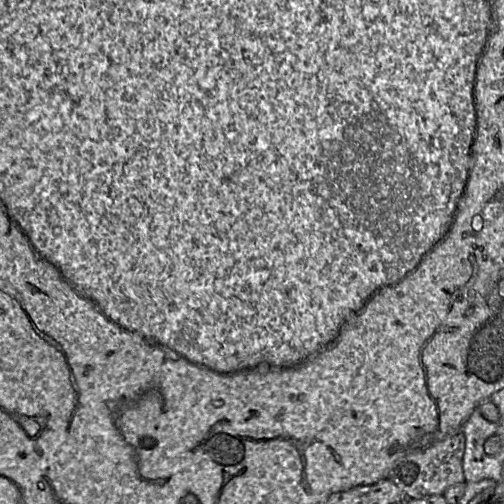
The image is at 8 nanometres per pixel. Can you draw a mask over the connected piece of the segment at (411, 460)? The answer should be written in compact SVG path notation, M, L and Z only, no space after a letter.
M460 430L425 449L410 453L399 459L388 479L404 492L407 499L421 499L442 494L447 487L464 482L462 465L464 451L465 437Z

